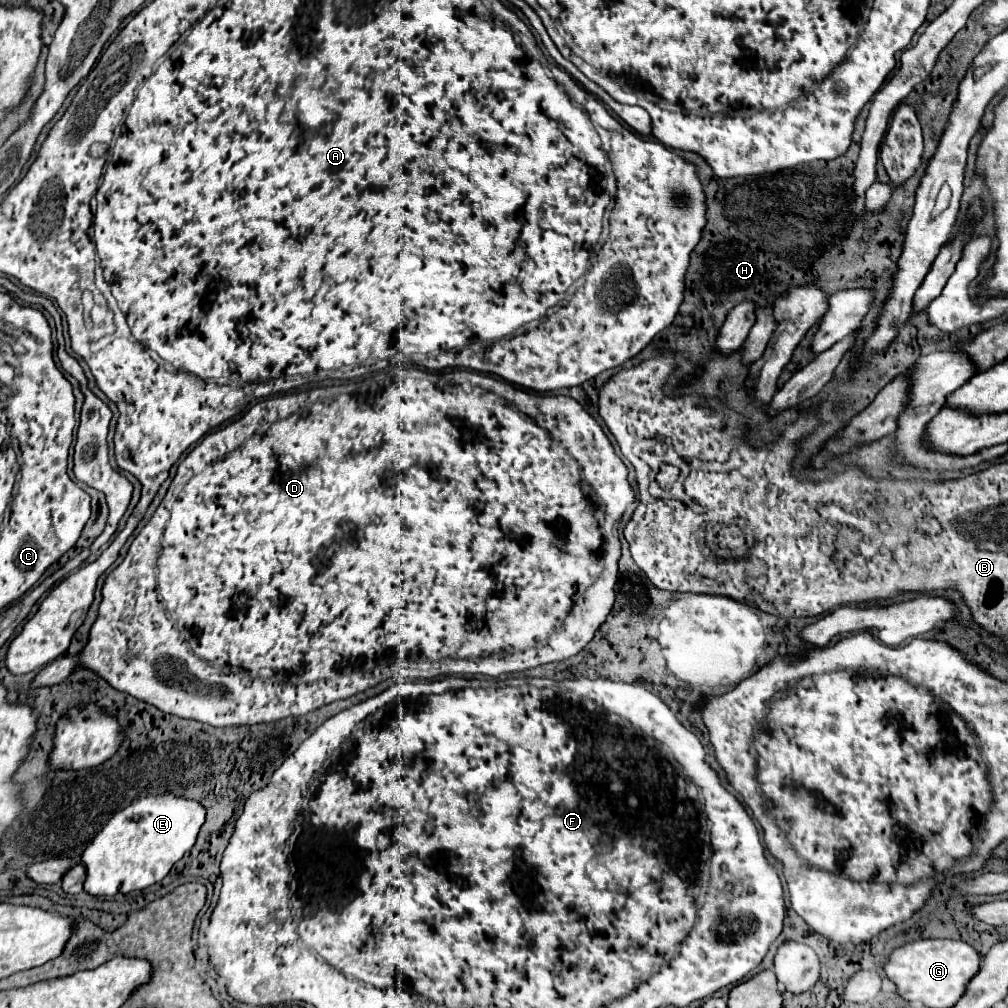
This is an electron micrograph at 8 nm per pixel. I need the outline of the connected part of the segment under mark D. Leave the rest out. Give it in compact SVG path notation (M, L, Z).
M387 368L375 374L369 374L359 380L351 380L347 384L333 384L333 386L319 386L303 392L283 394L267 398L259 404L255 404L249 412L245 412L239 420L217 428L215 432L207 434L203 442L199 442L189 456L179 464L177 474L155 510L153 518L145 524L145 528L137 534L137 538L131 542L131 548L125 556L125 560L107 576L103 584L103 602L99 606L99 616L89 632L89 642L83 648L83 652L77 658L57 658L55 662L47 664L31 682L33 688L43 686L55 686L63 682L69 672L75 668L75 664L83 664L85 668L91 668L99 676L103 676L113 688L127 692L143 702L149 702L157 706L163 712L175 714L179 718L191 718L199 720L217 728L225 726L253 726L253 724L265 724L265 722L277 722L289 716L303 716L307 712L313 712L321 706L327 706L335 700L349 698L353 694L359 694L367 688L373 688L375 684L391 678L397 672L403 672L411 678L431 678L431 676L463 676L471 678L473 675L482 674L489 678L499 678L509 672L521 672L529 670L541 664L549 662L561 662L577 652L581 652L587 642L595 636L597 628L605 622L607 614L613 608L615 602L615 582L617 582L617 562L621 556L621 542L619 542L619 530L617 524L625 512L625 508L635 500L633 490L627 482L627 468L621 462L621 458L615 454L609 438L601 430L601 426L583 410L579 402L575 402L569 396L551 396L551 394L531 394L511 382L505 382L488 374L473 374L471 370L451 370L451 372L429 372L419 368Z

